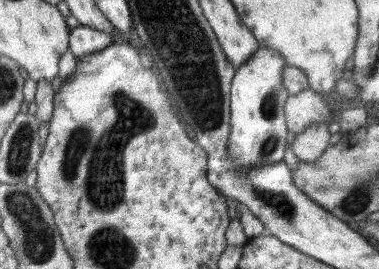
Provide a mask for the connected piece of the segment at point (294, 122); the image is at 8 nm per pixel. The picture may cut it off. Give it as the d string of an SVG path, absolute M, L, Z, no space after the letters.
M304 88L297 94L290 95L283 104L283 115L291 136L305 132L311 123L331 121L331 110L322 94L311 88Z

